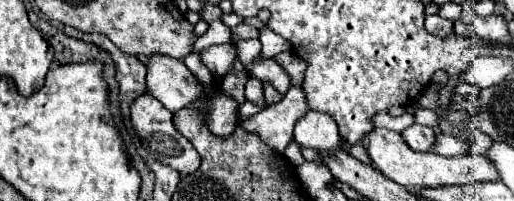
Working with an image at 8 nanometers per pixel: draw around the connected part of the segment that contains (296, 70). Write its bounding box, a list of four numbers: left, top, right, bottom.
[274,51,306,87]

